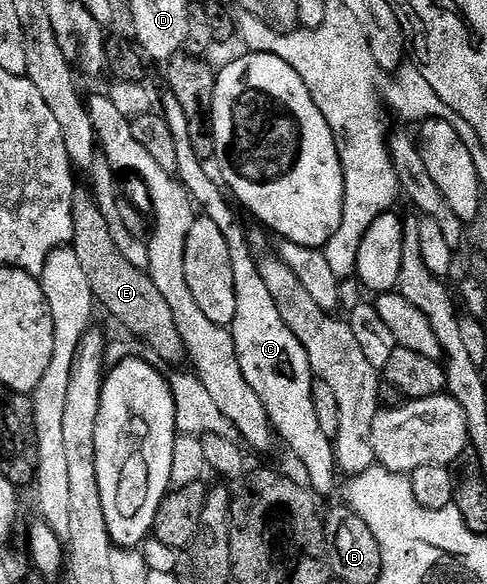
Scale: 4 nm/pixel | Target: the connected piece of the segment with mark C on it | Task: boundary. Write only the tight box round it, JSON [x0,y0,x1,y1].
[159,92,339,495]

